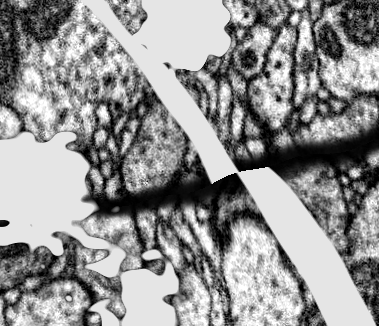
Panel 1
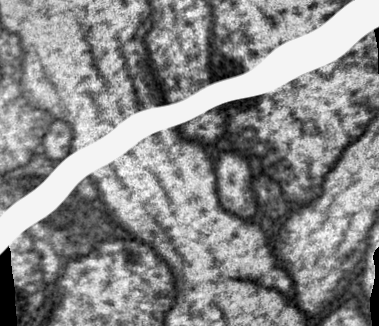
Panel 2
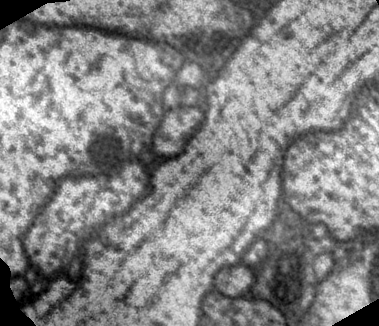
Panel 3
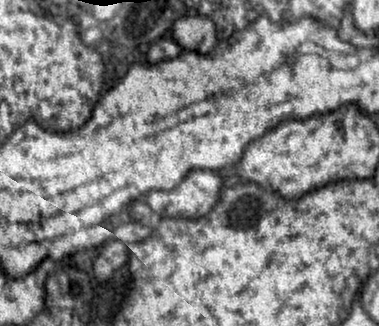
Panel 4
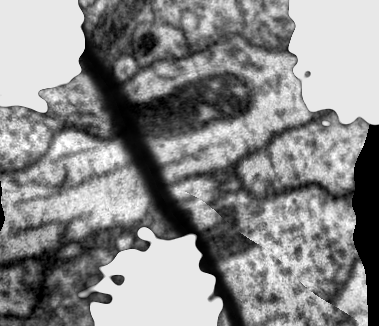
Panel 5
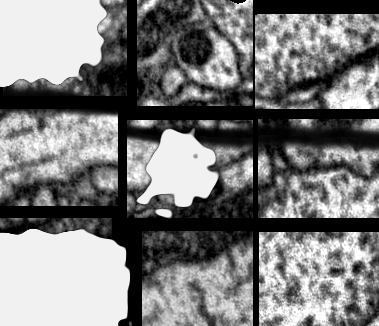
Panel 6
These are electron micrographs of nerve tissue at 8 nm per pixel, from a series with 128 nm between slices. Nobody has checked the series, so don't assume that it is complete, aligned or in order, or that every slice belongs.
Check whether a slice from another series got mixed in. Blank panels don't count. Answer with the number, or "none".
1

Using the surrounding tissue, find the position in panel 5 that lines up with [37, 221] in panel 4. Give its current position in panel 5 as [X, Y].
[64, 212]

